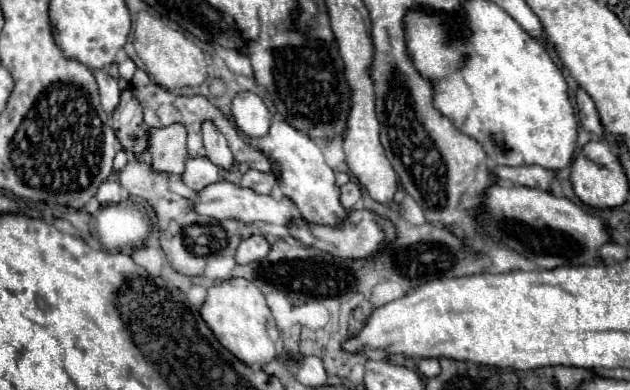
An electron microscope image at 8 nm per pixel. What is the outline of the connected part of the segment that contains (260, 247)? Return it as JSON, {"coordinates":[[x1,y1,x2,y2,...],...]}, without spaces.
{"coordinates":[[250,235,248,239,244,239,236,251,236,261,246,265,252,261,260,261,264,259,264,255,268,255,270,251,270,243,266,241,264,235]]}

